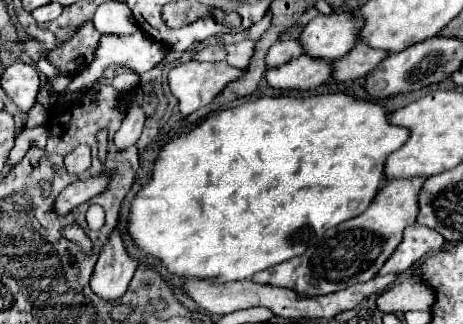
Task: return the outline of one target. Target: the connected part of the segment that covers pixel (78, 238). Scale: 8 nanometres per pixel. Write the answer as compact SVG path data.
M67 225L67 227L63 229L63 235L65 235L67 239L79 243L79 245L83 247L83 251L89 251L89 249L91 249L91 241L87 239L85 231L83 231L79 225Z

